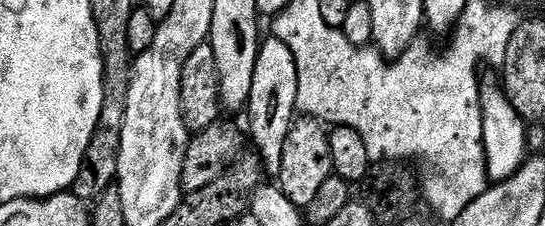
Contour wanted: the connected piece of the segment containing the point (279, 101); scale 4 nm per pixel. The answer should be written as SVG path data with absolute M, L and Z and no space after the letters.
M269 36L262 41L245 116L247 116L249 136L254 144L252 147L263 161L264 173L271 178L277 178L283 169L285 139L294 127L297 114L296 100L300 71L290 48L281 40Z

